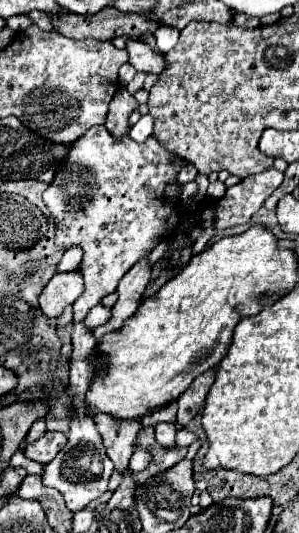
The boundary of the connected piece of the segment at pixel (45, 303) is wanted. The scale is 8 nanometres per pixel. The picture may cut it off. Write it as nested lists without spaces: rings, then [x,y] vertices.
[[[80,272],[54,274],[40,294],[40,308],[48,318],[60,316],[64,308],[72,306],[82,292],[84,292],[84,282]]]

